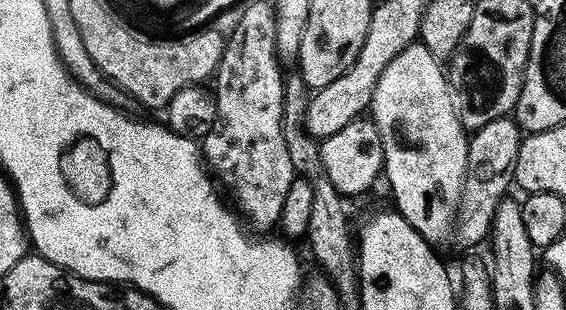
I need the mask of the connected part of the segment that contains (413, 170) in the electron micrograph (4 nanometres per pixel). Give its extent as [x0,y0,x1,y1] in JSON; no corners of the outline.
[369,42,469,245]

